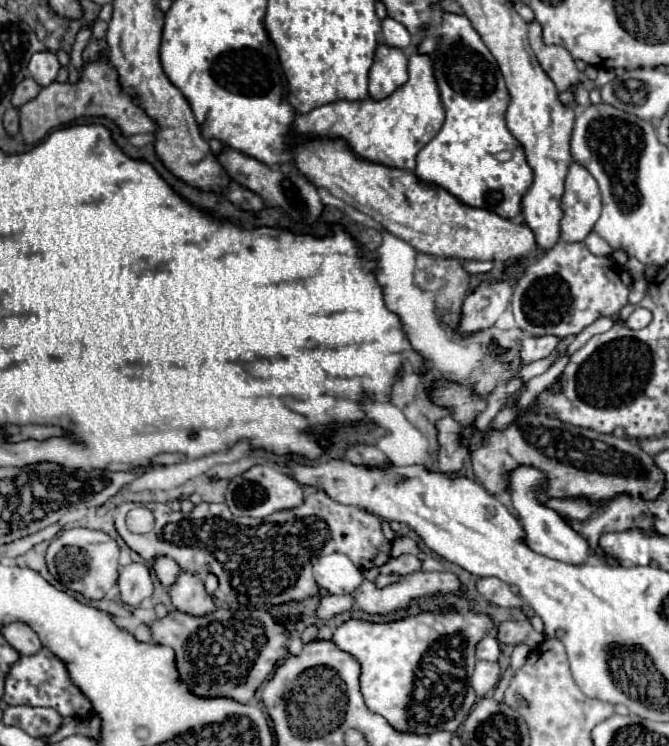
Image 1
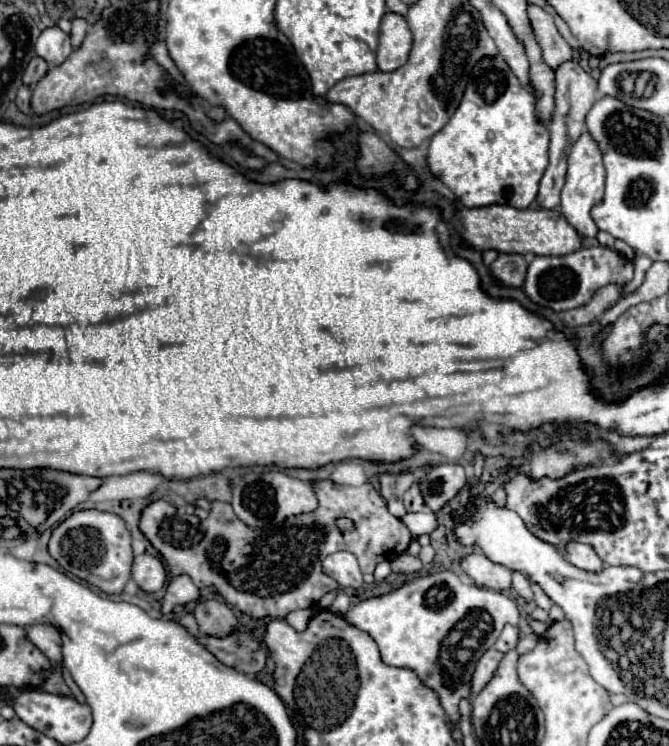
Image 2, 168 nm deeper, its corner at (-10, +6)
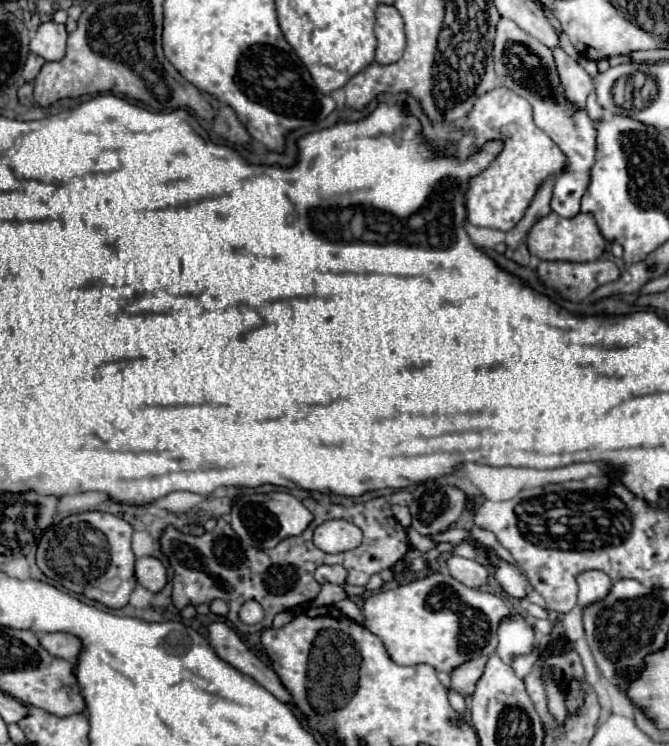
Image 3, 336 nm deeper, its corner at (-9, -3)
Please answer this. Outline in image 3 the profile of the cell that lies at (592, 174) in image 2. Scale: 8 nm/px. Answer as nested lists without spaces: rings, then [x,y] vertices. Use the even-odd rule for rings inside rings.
[[[502,18],[496,28],[494,64],[496,64],[498,86],[504,86],[516,92],[518,96],[526,98],[534,108],[536,126],[542,128],[568,156],[568,170],[554,184],[550,208],[564,218],[572,218],[574,214],[580,212],[582,190],[586,190],[586,182],[590,180],[590,166],[594,164],[594,150],[596,150],[594,122],[590,120],[586,110],[578,108],[564,96],[552,50],[506,18]]]

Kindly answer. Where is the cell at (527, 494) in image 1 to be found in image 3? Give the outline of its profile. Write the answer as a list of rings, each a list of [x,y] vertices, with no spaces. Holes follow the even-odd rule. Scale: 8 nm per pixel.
[[[590,570],[590,572],[582,572],[578,576],[578,608],[584,610],[594,602],[600,602],[608,596],[610,588],[612,588],[612,580],[598,570]]]

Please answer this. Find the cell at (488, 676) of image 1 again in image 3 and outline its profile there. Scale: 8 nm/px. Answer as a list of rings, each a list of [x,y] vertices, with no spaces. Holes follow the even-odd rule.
[[[480,656],[476,660],[468,660],[460,666],[456,666],[452,672],[450,672],[450,678],[452,678],[452,688],[460,694],[460,696],[470,696],[474,694],[474,688],[476,688],[476,682],[478,678],[482,676],[482,670],[484,670],[484,664],[486,664],[486,656]]]

